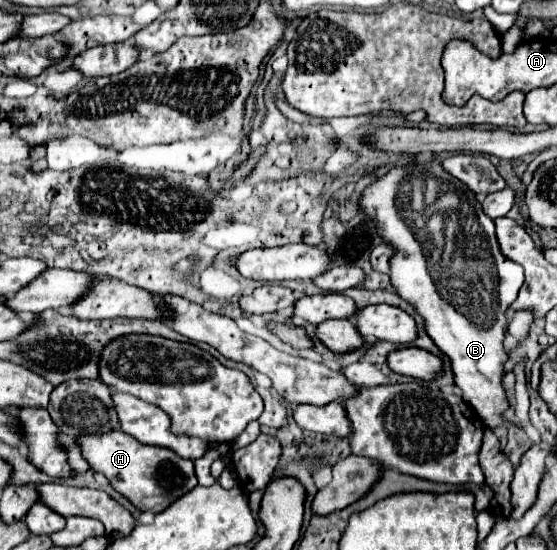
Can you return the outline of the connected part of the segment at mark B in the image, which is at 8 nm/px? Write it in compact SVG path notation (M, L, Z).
M423 153L411 157L407 165L395 165L381 179L367 185L359 195L359 209L375 223L377 235L383 239L383 243L393 247L395 253L389 261L391 285L401 299L415 307L423 319L425 333L449 357L455 385L461 389L463 401L477 411L489 429L507 425L509 421L505 413L511 405L503 387L503 365L509 359L507 351L503 349L503 339L507 333L505 311L517 299L525 277L523 267L515 261L509 261L501 253L493 219L483 213L481 203L465 183L449 175L441 161Z

